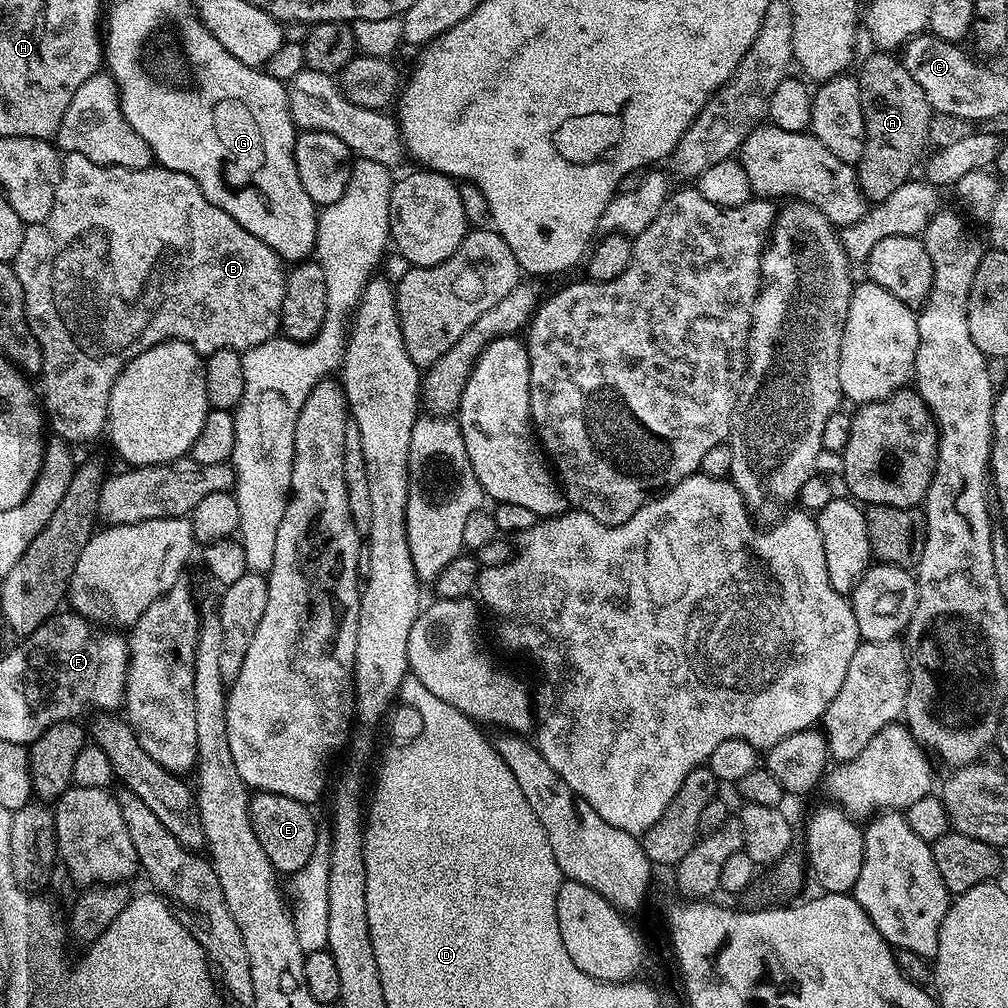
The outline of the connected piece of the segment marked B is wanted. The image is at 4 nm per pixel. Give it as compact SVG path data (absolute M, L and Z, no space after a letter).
M69 152L61 159L60 181L54 190L54 206L50 206L50 214L42 222L25 227L22 247L18 250L14 267L18 274L18 282L22 282L24 309L28 319L28 331L38 342L42 350L42 362L38 379L42 389L42 407L46 424L52 428L59 439L69 445L88 444L105 435L108 427L108 403L110 390L118 378L118 374L131 360L138 358L142 350L150 350L150 346L161 344L167 340L181 340L190 346L201 358L207 358L218 350L233 348L238 353L245 353L249 348L273 339L280 332L280 315L282 314L282 298L286 294L285 261L266 242L254 238L250 230L244 230L226 210L218 210L214 202L202 194L198 182L180 170L170 170L159 166L146 168L110 168L107 164L95 164L86 158L86 154Z

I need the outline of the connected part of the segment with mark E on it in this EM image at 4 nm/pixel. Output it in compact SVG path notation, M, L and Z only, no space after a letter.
M256 792L249 799L248 813L254 826L254 834L258 834L258 842L262 842L262 850L266 850L266 858L270 858L277 873L293 874L309 861L318 831L318 824L311 812L309 805L294 798L286 798L286 794Z

